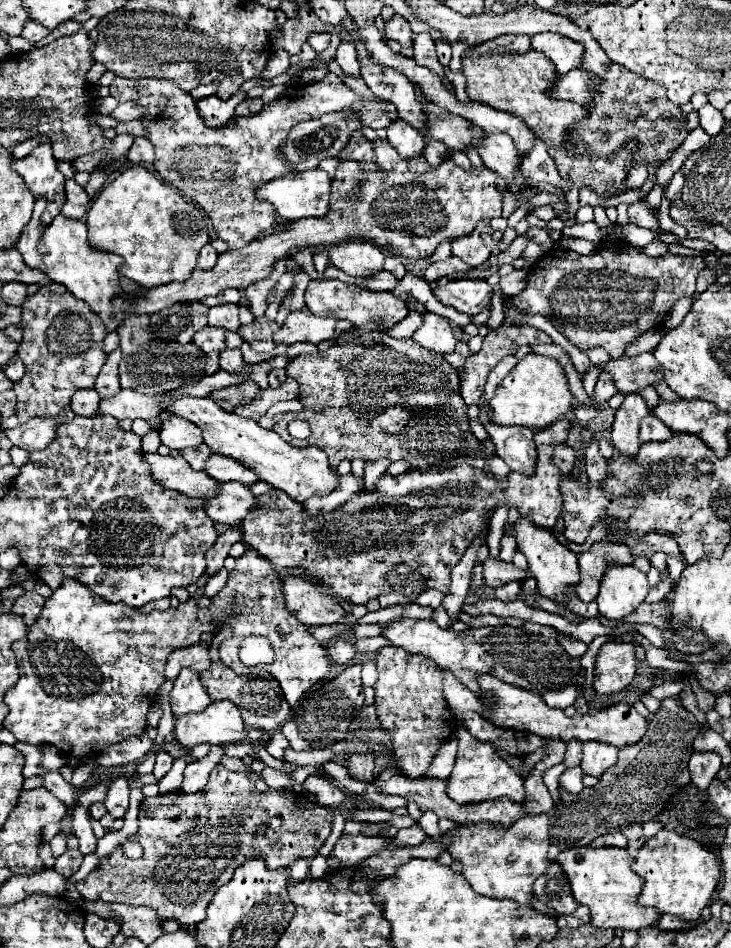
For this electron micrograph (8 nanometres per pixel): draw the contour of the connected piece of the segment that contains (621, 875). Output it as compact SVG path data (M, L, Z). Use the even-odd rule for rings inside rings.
M568 848L558 854L560 866L566 870L566 876L572 886L572 894L578 904L584 904L592 912L590 924L596 928L622 928L622 930L642 930L654 926L660 918L660 912L654 908L644 908L636 900L642 892L644 880L632 870L632 856L624 848Z

